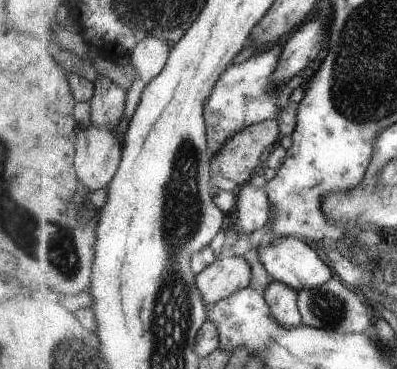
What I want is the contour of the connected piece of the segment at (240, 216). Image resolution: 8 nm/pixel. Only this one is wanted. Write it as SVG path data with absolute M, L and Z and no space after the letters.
M246 183L239 187L237 198L237 229L238 236L253 236L267 226L271 214L270 199L265 188L257 188Z

